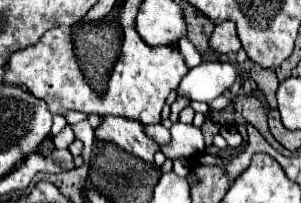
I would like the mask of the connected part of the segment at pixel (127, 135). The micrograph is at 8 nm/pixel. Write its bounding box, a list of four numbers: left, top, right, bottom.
[94,117,158,161]

